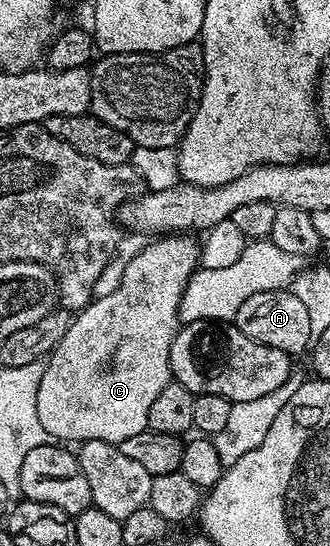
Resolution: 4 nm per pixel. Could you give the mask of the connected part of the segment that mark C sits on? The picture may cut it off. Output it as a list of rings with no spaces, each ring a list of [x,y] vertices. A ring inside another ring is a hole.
[[[162,235],[157,239],[151,240],[139,253],[133,254],[133,256],[125,262],[123,267],[123,281],[116,291],[113,291],[112,295],[105,295],[103,298],[97,298],[91,301],[85,309],[81,310],[81,312],[71,320],[68,331],[64,335],[64,339],[60,339],[60,343],[57,347],[50,352],[49,357],[45,358],[43,378],[40,379],[39,390],[36,392],[36,412],[50,439],[53,439],[58,443],[70,443],[66,441],[74,441],[73,443],[103,441],[109,445],[118,446],[124,439],[129,439],[132,435],[140,435],[145,429],[150,427],[150,424],[148,423],[148,411],[152,408],[152,402],[158,398],[160,391],[164,391],[164,387],[168,387],[168,383],[172,380],[170,371],[170,352],[172,351],[174,336],[177,335],[180,328],[180,322],[178,320],[180,299],[184,295],[186,284],[190,282],[190,277],[200,265],[199,242],[194,242],[190,237],[193,236]]]

